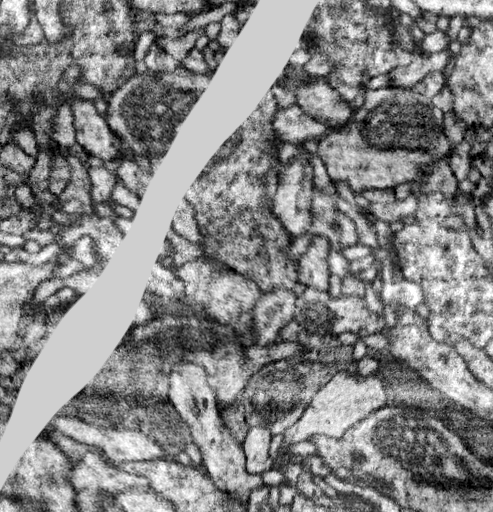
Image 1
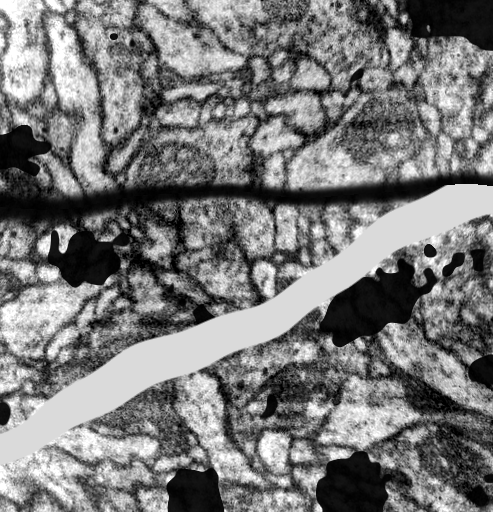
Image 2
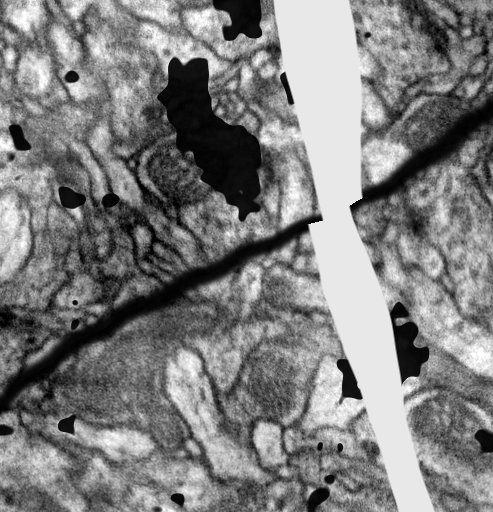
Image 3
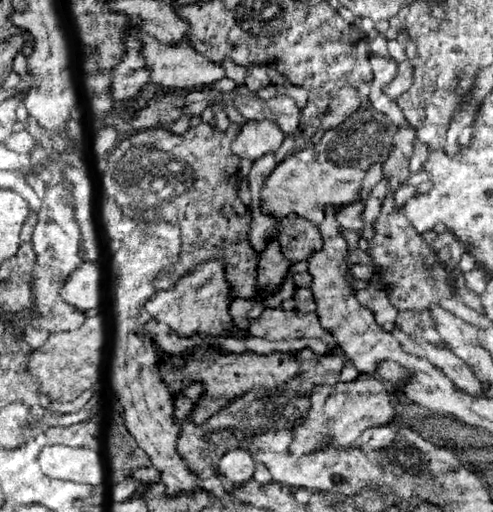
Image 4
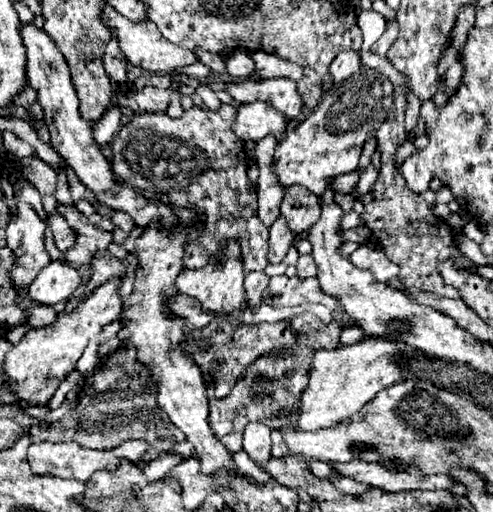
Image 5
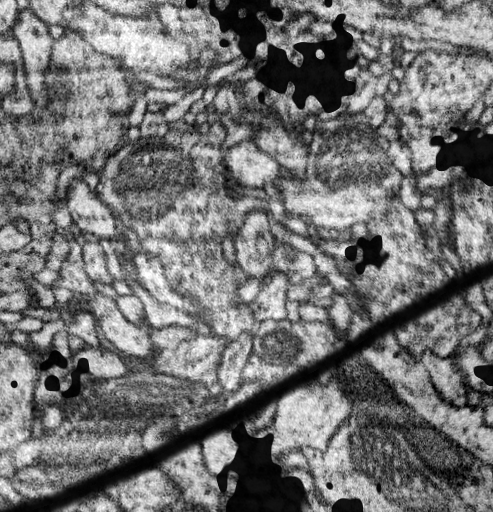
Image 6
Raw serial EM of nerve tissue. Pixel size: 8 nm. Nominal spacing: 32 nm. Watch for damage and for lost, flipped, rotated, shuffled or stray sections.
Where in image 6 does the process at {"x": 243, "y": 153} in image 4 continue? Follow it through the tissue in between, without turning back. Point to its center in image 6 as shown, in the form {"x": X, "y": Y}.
{"x": 245, "y": 164}

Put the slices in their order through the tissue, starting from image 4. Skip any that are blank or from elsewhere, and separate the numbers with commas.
4, 5, 2, 3, 1, 6

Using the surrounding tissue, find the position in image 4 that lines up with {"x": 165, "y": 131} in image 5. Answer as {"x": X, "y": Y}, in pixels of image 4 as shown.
{"x": 164, "y": 148}

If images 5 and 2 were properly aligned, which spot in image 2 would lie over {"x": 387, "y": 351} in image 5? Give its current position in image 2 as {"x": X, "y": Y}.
{"x": 411, "y": 390}

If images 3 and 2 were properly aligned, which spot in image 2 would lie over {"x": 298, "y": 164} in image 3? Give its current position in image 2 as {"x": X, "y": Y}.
{"x": 281, "y": 172}

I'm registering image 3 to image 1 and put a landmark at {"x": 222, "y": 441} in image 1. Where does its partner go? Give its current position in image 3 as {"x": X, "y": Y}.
{"x": 225, "y": 436}

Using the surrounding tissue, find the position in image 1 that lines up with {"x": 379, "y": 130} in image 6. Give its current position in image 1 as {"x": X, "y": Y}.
{"x": 433, "y": 102}

